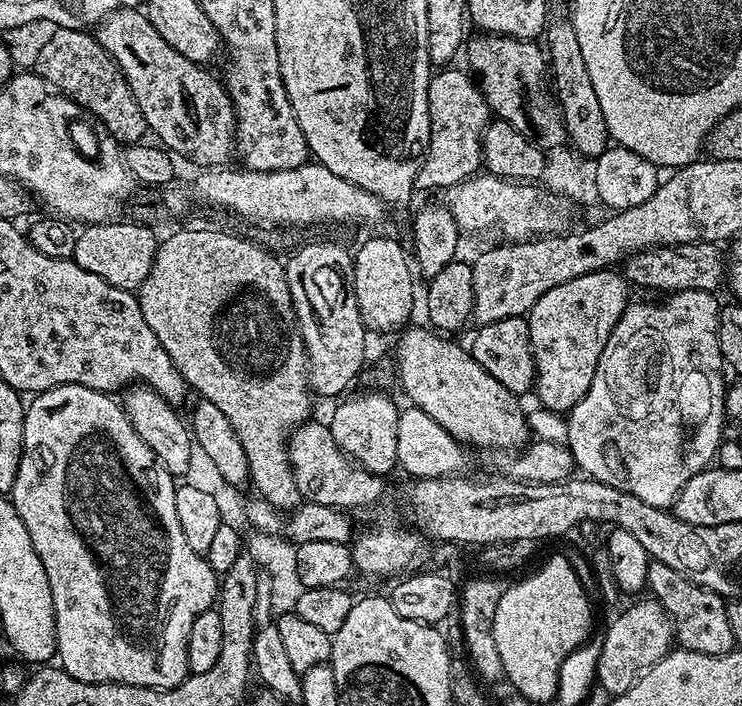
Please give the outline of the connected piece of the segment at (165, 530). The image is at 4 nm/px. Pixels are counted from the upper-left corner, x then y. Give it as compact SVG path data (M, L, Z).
M67 384L66 386L54 386L45 392L37 392L27 401L24 409L22 458L18 462L18 478L14 478L14 486L10 493L10 504L22 518L22 522L30 534L30 542L34 542L34 550L38 554L38 558L42 558L42 566L46 570L46 578L50 578L50 594L54 598L54 618L56 619L55 659L58 661L59 667L63 668L66 674L70 674L70 678L78 678L78 682L90 682L91 684L133 684L139 688L173 688L181 684L190 674L188 670L188 659L186 658L186 646L190 638L190 626L194 626L194 618L198 618L198 614L209 611L217 603L218 574L209 566L205 557L194 554L194 550L190 550L190 545L186 543L186 538L182 535L182 526L178 522L178 513L174 506L174 494L178 487L177 481L154 458L154 450L150 450L150 446L146 446L146 442L142 442L142 438L138 438L134 426L130 426L128 415L124 413L123 407L117 401L115 404L112 400L115 399L107 392L90 390L81 384Z

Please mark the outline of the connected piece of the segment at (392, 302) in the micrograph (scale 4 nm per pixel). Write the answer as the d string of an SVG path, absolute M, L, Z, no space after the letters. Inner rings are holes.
M376 236L360 249L355 249L354 259L354 294L358 298L358 314L362 314L365 329L373 333L395 333L403 329L411 321L408 319L412 316L412 303L416 300L416 288L412 285L414 268L409 253L402 250L399 239Z

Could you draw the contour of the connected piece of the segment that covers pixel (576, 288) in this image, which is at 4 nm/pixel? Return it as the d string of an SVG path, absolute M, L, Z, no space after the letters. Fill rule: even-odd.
M605 270L570 278L570 282L546 290L534 302L526 319L536 367L534 396L540 399L539 407L567 414L588 393L602 350L630 303L628 291L630 285L619 271Z

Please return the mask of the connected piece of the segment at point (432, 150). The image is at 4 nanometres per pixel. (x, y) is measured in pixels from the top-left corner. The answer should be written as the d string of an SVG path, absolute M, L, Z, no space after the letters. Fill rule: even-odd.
M448 66L437 71L428 82L430 142L416 175L417 189L447 190L481 171L484 129L490 123L490 113L479 84L467 71L464 72L459 72L456 66Z

